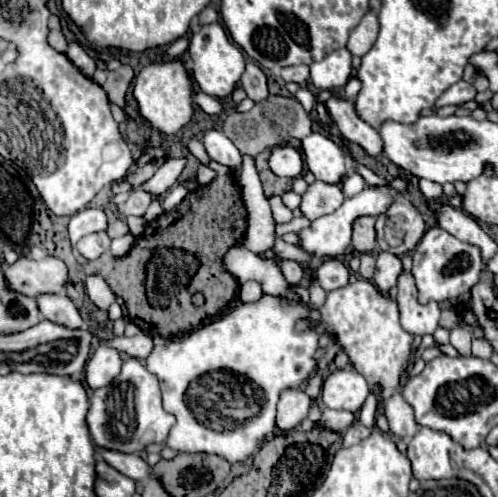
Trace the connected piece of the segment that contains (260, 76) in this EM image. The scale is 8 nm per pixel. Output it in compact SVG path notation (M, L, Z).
M252 61L246 63L246 71L242 73L240 85L242 85L242 89L248 93L248 97L250 97L254 103L258 103L258 101L262 101L262 99L268 97L266 75L264 75L262 69L260 69L256 63L252 63Z

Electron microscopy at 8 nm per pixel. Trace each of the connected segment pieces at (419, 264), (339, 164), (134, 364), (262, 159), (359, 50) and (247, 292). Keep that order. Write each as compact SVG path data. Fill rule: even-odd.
M432 227L424 233L416 249L412 251L412 277L418 289L418 301L426 303L430 299L444 301L444 299L458 299L460 295L468 293L472 285L478 281L482 271L482 259L478 255L478 247L470 247L462 243L448 231L440 227Z
M310 133L302 139L300 149L304 153L308 171L316 179L324 183L338 183L346 173L346 153L332 139L320 133Z
M136 357L126 359L122 363L120 375L116 375L110 385L94 391L90 397L88 427L94 445L100 447L114 447L116 451L126 453L142 453L148 445L162 443L174 421L176 419L162 409L158 379L146 371L146 367Z
M264 151L262 155L258 155L258 161L256 161L258 175L260 175L260 181L262 181L262 187L264 187L266 195L274 195L274 193L286 193L286 191L290 191L290 187L292 187L292 179L274 175L272 169L268 167L268 157L270 157L270 151Z
M370 9L364 17L362 17L362 21L360 21L360 25L350 33L350 39L348 39L348 51L352 53L352 55L358 55L358 57L362 57L362 55L366 55L368 51L370 51L370 47L374 45L374 41L376 41L376 37L378 37L378 17L376 17L376 13Z
M251 280L240 286L239 297L243 303L252 303L252 301L258 301L262 293L259 283Z

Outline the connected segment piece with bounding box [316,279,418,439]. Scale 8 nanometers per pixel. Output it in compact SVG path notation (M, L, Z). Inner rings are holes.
M358 279L356 283L328 293L320 315L322 323L316 325L318 333L336 333L340 345L354 363L354 369L362 373L372 387L382 385L386 409L384 415L388 417L390 431L402 439L412 439L418 431L418 425L414 421L412 407L400 395L400 377L410 361L412 335L406 335L406 331L402 331L402 325L398 321L398 307L394 305L394 301L388 295L384 297L370 281Z

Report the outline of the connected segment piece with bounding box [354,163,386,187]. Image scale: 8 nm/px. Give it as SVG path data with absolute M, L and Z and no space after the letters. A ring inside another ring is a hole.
M356 163L354 165L354 171L366 181L366 185L370 185L370 187L378 187L378 185L386 185L386 181L382 179L382 177L378 177L374 171L370 171L368 167L364 167L364 165L360 165L360 163Z

